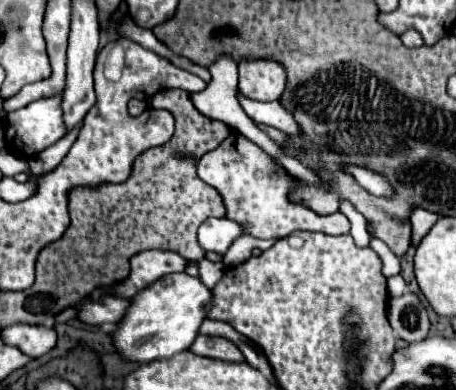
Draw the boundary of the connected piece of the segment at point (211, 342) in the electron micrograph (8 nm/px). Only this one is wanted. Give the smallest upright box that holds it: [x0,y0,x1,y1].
[188,336,244,364]

